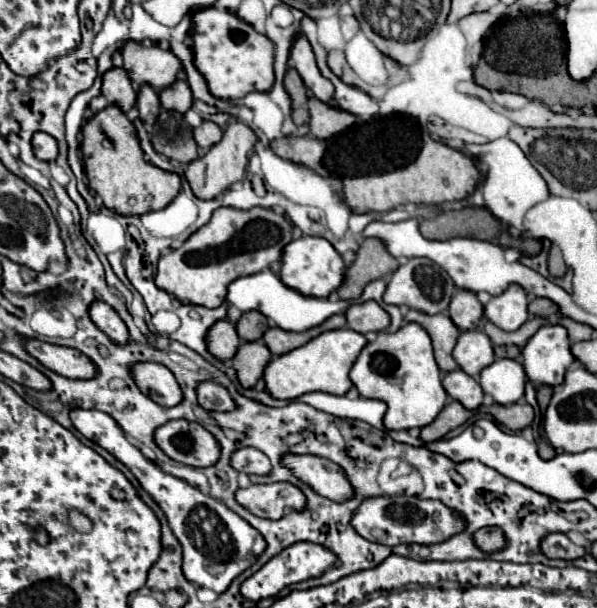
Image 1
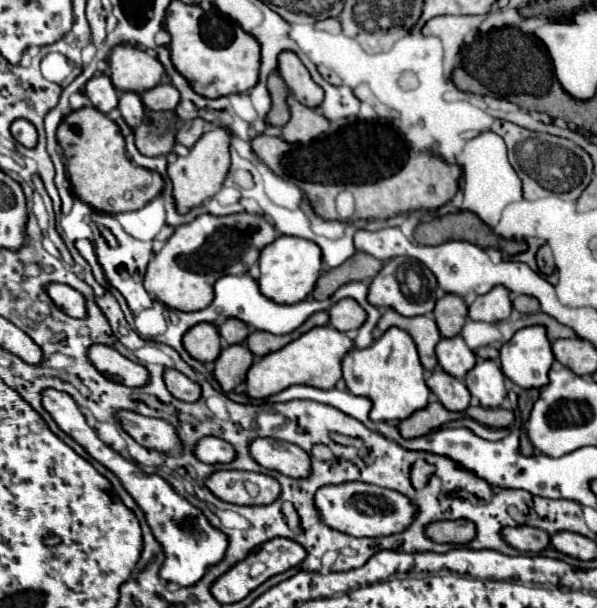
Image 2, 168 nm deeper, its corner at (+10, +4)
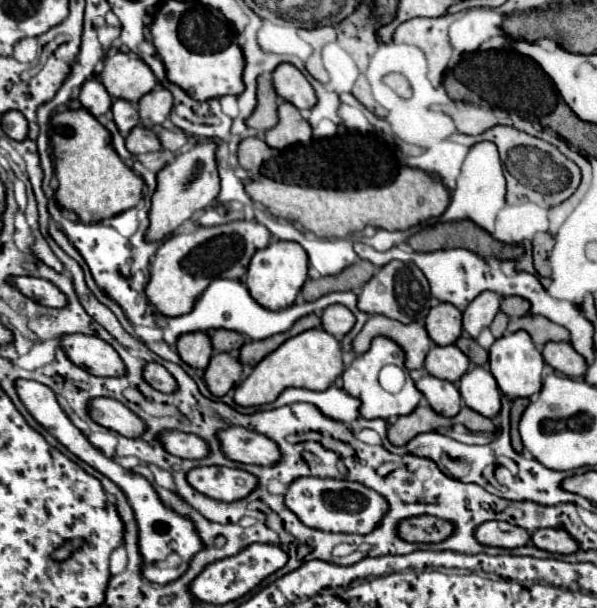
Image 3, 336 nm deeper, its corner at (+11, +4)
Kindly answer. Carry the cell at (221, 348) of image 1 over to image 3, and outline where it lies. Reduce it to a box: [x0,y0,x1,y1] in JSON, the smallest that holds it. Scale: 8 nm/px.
[178,333,212,369]

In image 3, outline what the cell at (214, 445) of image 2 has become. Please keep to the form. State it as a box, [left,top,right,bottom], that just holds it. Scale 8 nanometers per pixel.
[158,431,208,459]

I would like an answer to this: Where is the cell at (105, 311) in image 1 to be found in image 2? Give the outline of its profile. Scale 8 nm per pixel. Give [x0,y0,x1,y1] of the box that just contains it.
[47,283,87,319]

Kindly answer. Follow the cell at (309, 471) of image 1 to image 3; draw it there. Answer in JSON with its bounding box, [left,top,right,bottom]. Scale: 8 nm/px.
[216,427,280,465]

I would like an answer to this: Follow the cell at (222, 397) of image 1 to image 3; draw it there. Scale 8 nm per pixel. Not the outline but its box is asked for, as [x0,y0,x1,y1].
[142,363,176,393]

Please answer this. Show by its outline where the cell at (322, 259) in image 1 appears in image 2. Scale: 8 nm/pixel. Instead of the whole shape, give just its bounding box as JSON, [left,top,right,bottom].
[257,237,321,303]

